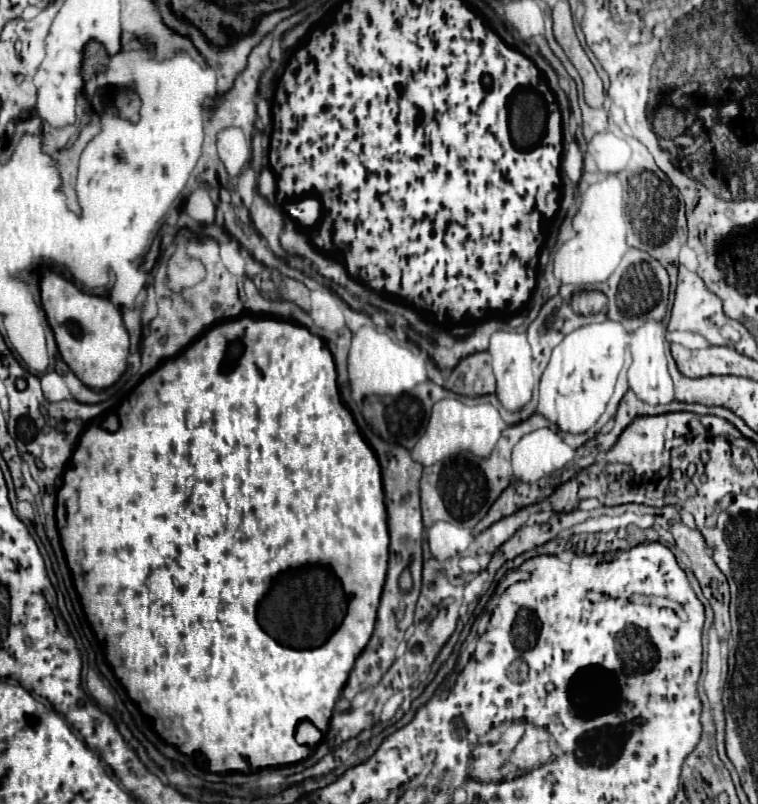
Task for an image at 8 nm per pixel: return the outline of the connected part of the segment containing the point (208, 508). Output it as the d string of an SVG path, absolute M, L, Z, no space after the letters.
M244 315L240 319L232 319L232 321L226 321L226 323L212 327L198 341L194 341L184 353L162 363L156 371L152 371L140 383L140 393L136 387L136 391L130 395L128 403L122 403L118 407L116 417L118 417L116 431L108 431L102 425L102 421L94 421L84 431L84 435L80 437L80 441L76 445L76 451L70 459L70 465L64 471L64 483L62 483L62 487L58 491L58 499L56 499L56 525L58 525L62 549L64 549L68 567L72 571L76 591L80 593L83 611L93 628L96 639L102 646L106 660L116 673L116 677L120 679L120 683L124 685L124 689L128 691L130 699L136 701L140 711L154 721L156 733L166 743L174 745L180 753L194 757L198 763L204 763L212 773L256 773L256 771L266 769L266 767L284 767L284 765L292 765L292 763L306 759L310 755L310 747L296 743L296 739L294 739L296 725L304 719L312 719L312 723L316 723L316 727L322 729L322 733L326 733L332 711L334 711L334 703L340 697L340 691L348 681L348 675L350 675L350 669L352 669L356 657L364 651L364 647L372 635L374 621L376 621L376 609L378 609L380 593L383 591L389 559L387 510L384 502L384 491L382 491L380 467L378 467L376 455L370 451L370 447L364 443L362 435L358 433L358 427L356 427L350 411L340 401L340 393L338 393L338 385L336 385L336 367L334 367L334 359L332 359L330 349L326 347L324 341L320 345L318 335L310 333L306 327L300 327L296 323Z

